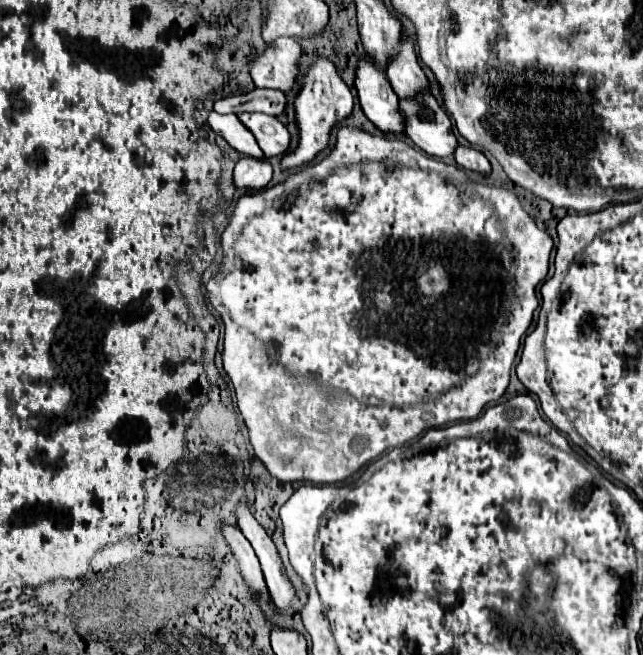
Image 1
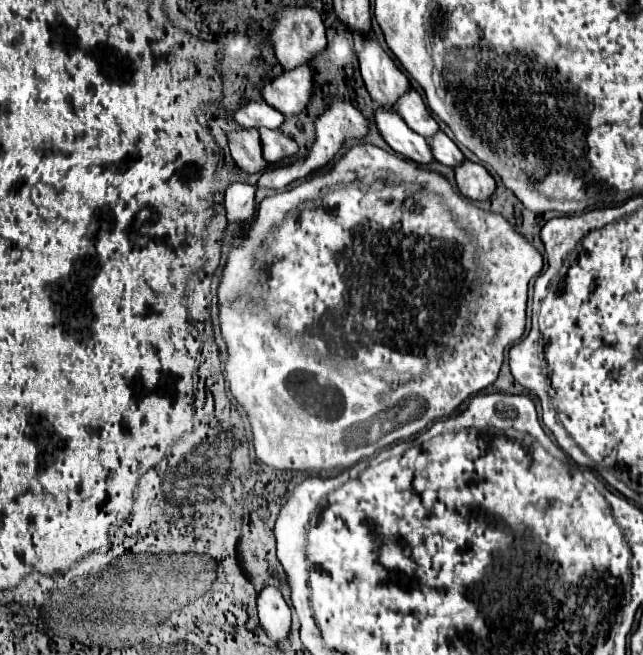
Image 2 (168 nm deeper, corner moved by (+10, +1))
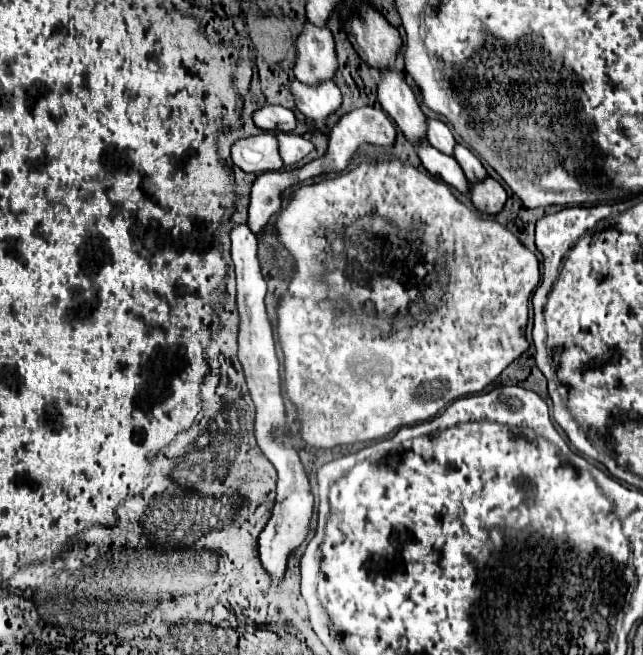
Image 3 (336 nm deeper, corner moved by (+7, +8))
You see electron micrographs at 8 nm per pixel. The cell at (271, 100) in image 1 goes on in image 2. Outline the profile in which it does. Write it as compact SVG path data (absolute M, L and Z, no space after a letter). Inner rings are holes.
M250 99L234 111L234 121L242 127L278 129L284 121L284 115L272 105L268 105L264 99Z

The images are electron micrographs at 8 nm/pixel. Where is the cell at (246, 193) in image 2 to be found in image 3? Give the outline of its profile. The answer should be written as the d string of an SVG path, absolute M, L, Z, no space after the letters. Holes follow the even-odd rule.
M247 224L235 226L231 230L231 256L237 272L237 310L239 310L239 360L245 370L247 386L251 398L257 408L255 418L255 438L261 452L269 458L269 462L277 468L277 502L273 508L273 516L259 534L259 554L265 570L269 572L273 582L281 582L285 574L285 564L289 554L299 548L299 544L309 534L309 522L313 514L313 494L309 476L299 458L299 450L291 442L291 430L285 420L285 404L281 396L281 378L279 378L279 358L273 340L273 328L265 312L265 292L267 284L261 276L261 266L257 258L257 238L249 230Z

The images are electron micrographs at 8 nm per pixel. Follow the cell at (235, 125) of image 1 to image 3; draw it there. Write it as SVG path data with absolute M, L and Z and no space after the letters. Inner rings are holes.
M261 132L257 136L237 140L231 148L231 158L243 172L263 174L283 168L279 142L273 132Z

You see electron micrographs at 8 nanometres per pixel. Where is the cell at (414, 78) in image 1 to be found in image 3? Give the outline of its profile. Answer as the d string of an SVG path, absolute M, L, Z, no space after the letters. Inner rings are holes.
M429 120L427 140L429 140L429 144L431 144L433 148L437 148L439 152L453 156L453 150L455 150L457 140L453 138L451 130L449 130L443 122L439 122L439 120Z

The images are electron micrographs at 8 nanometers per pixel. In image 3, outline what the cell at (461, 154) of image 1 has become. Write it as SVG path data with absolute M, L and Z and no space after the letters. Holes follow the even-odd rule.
M485 178L483 182L471 184L471 200L481 214L497 216L505 206L507 192L497 180Z

